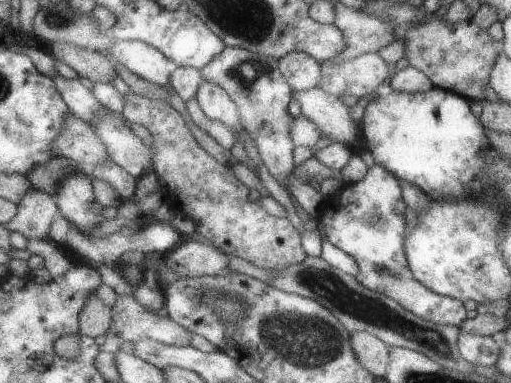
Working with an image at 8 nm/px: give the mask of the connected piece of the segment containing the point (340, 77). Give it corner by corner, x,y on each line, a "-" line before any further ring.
364,53
339,64
319,63
315,88
341,98
344,94
361,98
375,91
389,78
389,70
377,53

